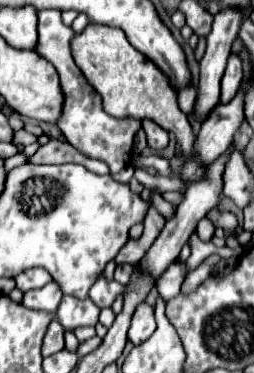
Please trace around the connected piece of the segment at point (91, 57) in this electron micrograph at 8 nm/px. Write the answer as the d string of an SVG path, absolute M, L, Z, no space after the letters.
M90 22L80 34L72 38L70 46L78 68L82 70L86 80L96 88L96 92L102 96L106 112L110 112L112 116L138 116L140 120L152 118L166 132L174 132L178 140L176 156L186 156L186 164L180 170L182 178L186 182L198 182L206 178L210 164L204 164L194 154L196 136L188 122L188 116L180 112L176 104L174 88L170 88L170 82L166 80L166 76L162 76L162 72L156 68L154 62L150 62L146 56L142 56L138 50L134 50L128 44L128 38L120 28L100 26Z

